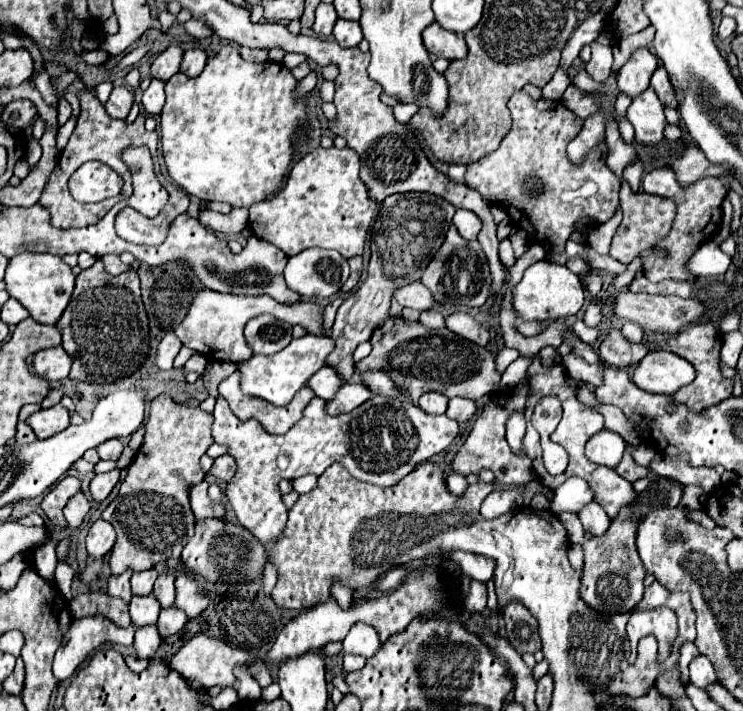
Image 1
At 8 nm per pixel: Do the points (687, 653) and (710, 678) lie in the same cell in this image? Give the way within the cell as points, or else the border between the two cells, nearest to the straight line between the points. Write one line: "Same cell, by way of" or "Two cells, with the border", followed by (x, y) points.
Two cells, with the border (691, 683), (689, 669), (690, 663), (696, 657), (699, 657), (701, 654)

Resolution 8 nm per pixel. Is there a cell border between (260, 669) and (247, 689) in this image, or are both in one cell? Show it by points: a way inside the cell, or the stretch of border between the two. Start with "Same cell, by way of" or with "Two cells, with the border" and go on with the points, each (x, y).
Two cells, with the border (246, 667), (247, 672), (250, 673), (250, 675), (263, 688)

